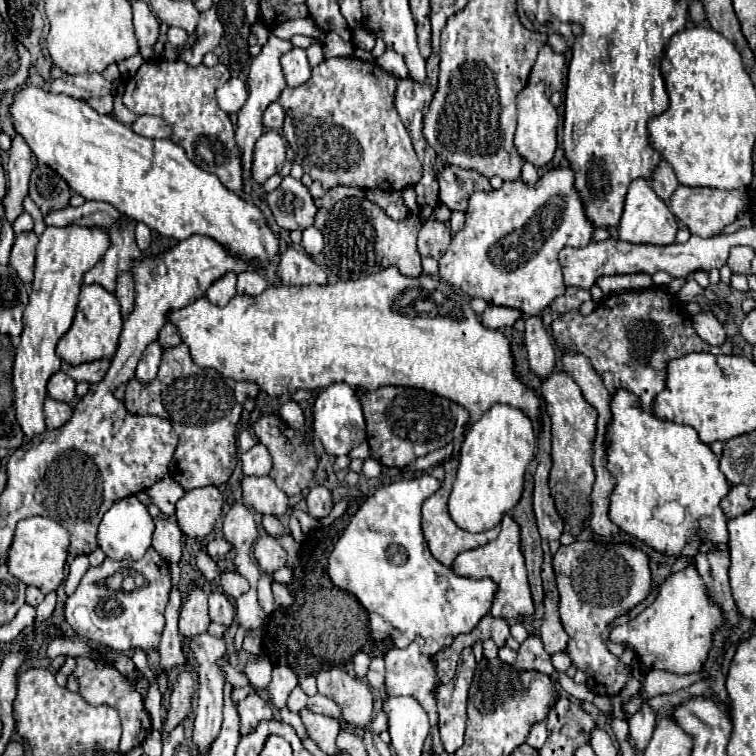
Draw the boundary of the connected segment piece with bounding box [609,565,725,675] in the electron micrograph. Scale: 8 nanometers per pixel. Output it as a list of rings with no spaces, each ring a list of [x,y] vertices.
[[[695,565],[665,577],[661,591],[653,605],[625,625],[613,627],[609,639],[613,643],[627,643],[639,655],[639,661],[649,669],[671,671],[677,675],[695,673],[703,667],[713,647],[713,635],[725,625],[719,605],[709,599],[705,581]]]

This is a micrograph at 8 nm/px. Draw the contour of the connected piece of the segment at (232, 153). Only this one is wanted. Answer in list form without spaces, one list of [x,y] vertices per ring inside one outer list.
[[[145,61],[133,77],[125,77],[123,105],[135,115],[157,115],[171,125],[171,139],[179,143],[187,157],[203,171],[215,173],[229,191],[243,189],[241,149],[235,143],[235,129],[225,111],[219,109],[215,91],[229,79],[229,69],[223,63],[215,67],[189,67],[183,61]]]

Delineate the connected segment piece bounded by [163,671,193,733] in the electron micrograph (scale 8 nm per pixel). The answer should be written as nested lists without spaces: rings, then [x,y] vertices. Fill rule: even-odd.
[[[181,671],[177,677],[177,683],[171,693],[171,707],[167,711],[167,719],[163,721],[163,731],[169,733],[173,731],[187,715],[191,709],[191,695],[193,695],[193,679],[189,671]]]

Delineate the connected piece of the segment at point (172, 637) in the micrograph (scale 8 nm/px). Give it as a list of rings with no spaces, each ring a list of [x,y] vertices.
[[[173,589],[171,597],[169,597],[169,605],[165,609],[165,627],[158,646],[159,669],[161,671],[185,665],[185,655],[181,651],[179,629],[177,629],[179,609],[181,609],[181,595],[179,595],[179,589]]]

